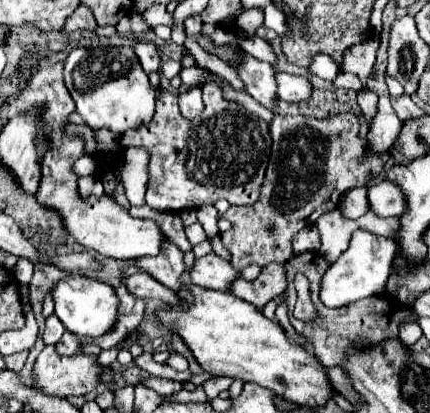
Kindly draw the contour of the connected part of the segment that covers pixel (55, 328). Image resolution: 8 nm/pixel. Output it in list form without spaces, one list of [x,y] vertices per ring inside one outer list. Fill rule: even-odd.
[[[55,313],[47,317],[45,327],[47,327],[47,329],[45,329],[45,333],[43,333],[45,345],[49,345],[49,343],[57,343],[57,341],[61,339],[61,335],[65,333],[65,327],[63,327],[63,323],[59,321],[59,317],[55,317]]]

